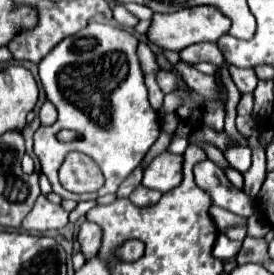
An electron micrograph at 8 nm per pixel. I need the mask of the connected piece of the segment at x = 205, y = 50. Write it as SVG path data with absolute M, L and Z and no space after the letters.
M194 44L194 46L188 46L186 50L180 52L180 58L184 62L190 62L190 64L196 64L196 62L212 62L216 66L224 64L224 56L222 56L218 44Z

